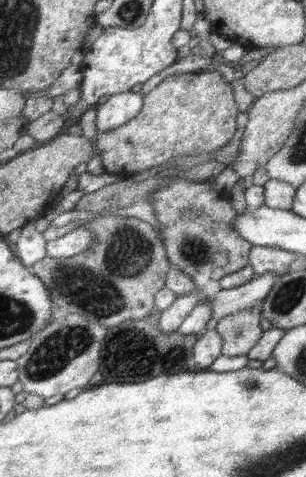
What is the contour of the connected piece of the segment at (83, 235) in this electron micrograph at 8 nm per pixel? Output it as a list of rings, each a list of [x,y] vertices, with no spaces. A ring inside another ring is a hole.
[[[80,227],[62,237],[47,242],[45,251],[47,258],[61,259],[77,255],[93,246],[93,232],[89,228]]]

